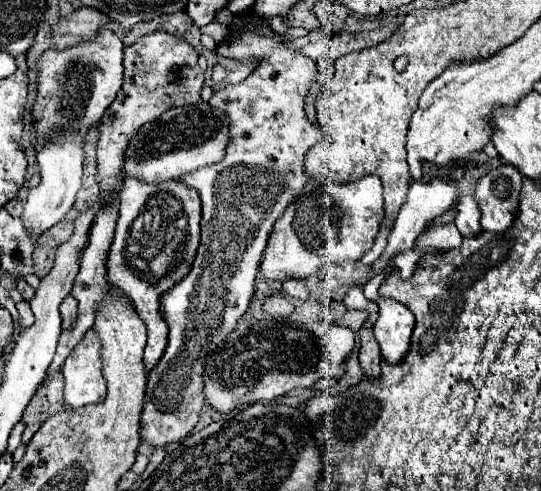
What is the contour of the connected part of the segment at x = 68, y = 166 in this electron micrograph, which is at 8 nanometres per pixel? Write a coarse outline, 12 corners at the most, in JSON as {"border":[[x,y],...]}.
{"border":[[52,133],[36,153],[42,181],[22,213],[32,239],[74,205],[82,135]]}

